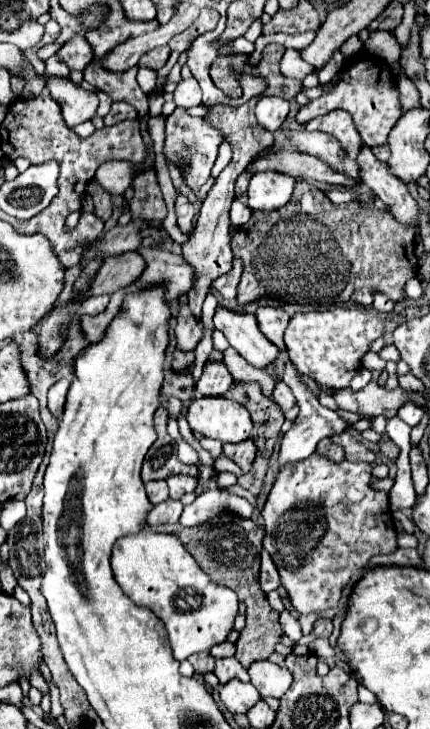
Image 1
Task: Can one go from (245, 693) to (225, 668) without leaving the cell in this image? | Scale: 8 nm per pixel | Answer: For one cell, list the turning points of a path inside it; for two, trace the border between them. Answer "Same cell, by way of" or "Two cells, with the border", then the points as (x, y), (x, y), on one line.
Two cells, with the border (220, 685), (225, 685), (228, 681), (231, 681), (232, 679), (239, 679), (244, 683), (250, 682)

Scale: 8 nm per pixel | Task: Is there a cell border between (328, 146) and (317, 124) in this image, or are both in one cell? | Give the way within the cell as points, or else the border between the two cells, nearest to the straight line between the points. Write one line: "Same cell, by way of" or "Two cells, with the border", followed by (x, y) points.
Two cells, with the border (306, 128), (308, 131), (311, 132), (323, 131), (324, 133), (328, 133), (329, 136), (335, 137), (346, 148), (348, 155), (352, 159), (357, 159)

